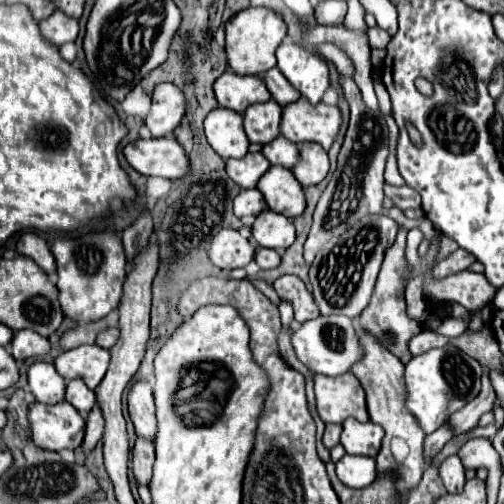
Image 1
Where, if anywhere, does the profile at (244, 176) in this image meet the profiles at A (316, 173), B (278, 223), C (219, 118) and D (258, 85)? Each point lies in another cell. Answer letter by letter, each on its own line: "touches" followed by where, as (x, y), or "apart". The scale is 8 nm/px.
A: apart
B: apart
C: touches (238, 158)
D: apart

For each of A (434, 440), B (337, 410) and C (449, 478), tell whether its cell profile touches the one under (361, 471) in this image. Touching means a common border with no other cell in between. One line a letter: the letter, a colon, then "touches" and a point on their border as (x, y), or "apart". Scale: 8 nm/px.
A: apart
B: apart
C: apart

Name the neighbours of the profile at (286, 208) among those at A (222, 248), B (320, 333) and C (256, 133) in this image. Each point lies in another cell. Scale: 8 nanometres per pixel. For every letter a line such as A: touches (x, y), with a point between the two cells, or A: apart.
A: apart
B: apart
C: apart

